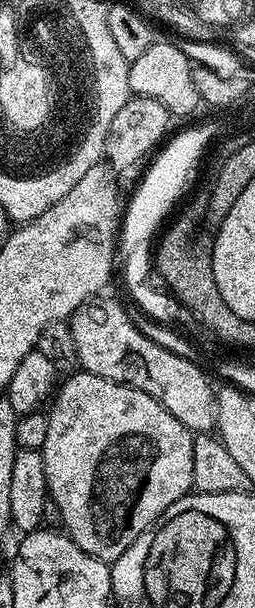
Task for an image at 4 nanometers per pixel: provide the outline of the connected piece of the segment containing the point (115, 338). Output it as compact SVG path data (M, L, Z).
M101 299L81 304L67 320L75 338L78 365L104 380L130 384L151 394L151 398L175 414L175 418L179 418L179 422L183 422L190 432L212 433L217 423L215 388L209 385L197 362L181 357L145 337L125 313L124 303Z

